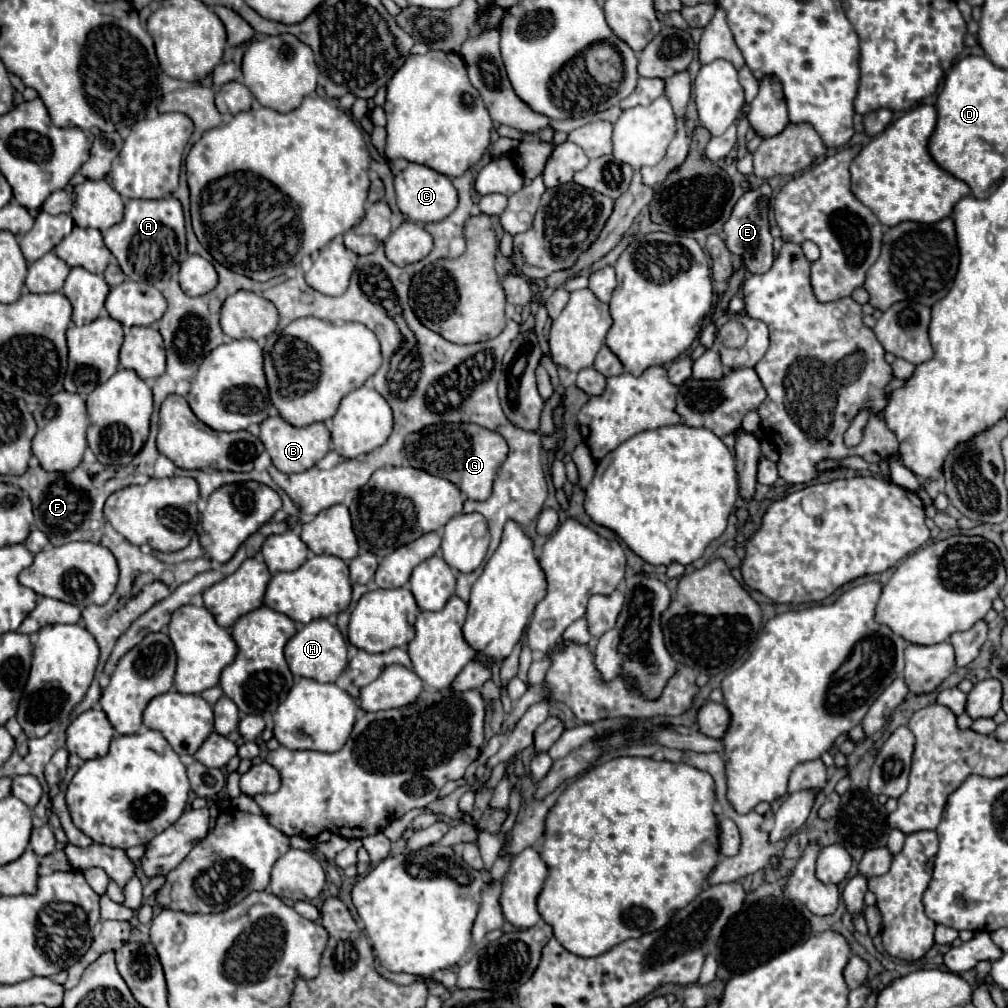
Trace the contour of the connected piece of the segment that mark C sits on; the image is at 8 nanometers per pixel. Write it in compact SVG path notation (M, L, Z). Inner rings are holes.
M410 162L400 174L396 174L394 188L396 188L396 202L398 202L400 212L404 212L414 222L424 222L424 224L438 222L446 218L448 214L452 214L454 208L458 206L458 194L450 178L422 164Z

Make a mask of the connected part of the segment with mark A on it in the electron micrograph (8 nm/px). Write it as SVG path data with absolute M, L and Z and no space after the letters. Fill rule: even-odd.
M174 196L160 200L128 200L124 220L114 224L104 234L104 242L130 280L150 284L170 280L174 274L178 274L180 264L188 258L182 204Z

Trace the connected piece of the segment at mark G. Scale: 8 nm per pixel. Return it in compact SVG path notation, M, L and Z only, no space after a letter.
M432 424L406 438L406 458L414 468L454 482L470 500L486 500L492 494L492 482L508 456L504 436L478 424Z

